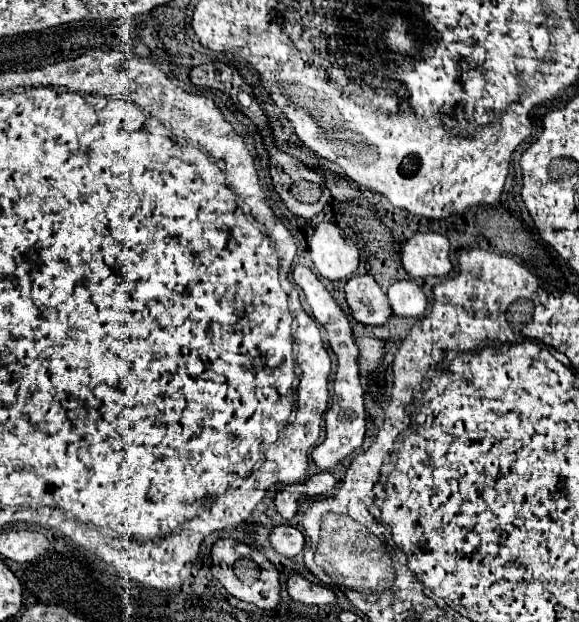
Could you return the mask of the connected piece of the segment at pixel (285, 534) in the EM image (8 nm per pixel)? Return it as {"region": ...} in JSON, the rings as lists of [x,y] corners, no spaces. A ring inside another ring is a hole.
{"region":[[[281,524],[281,526],[275,526],[273,532],[271,532],[271,546],[287,556],[287,558],[293,558],[297,554],[303,552],[305,548],[305,536],[291,524]]]}

